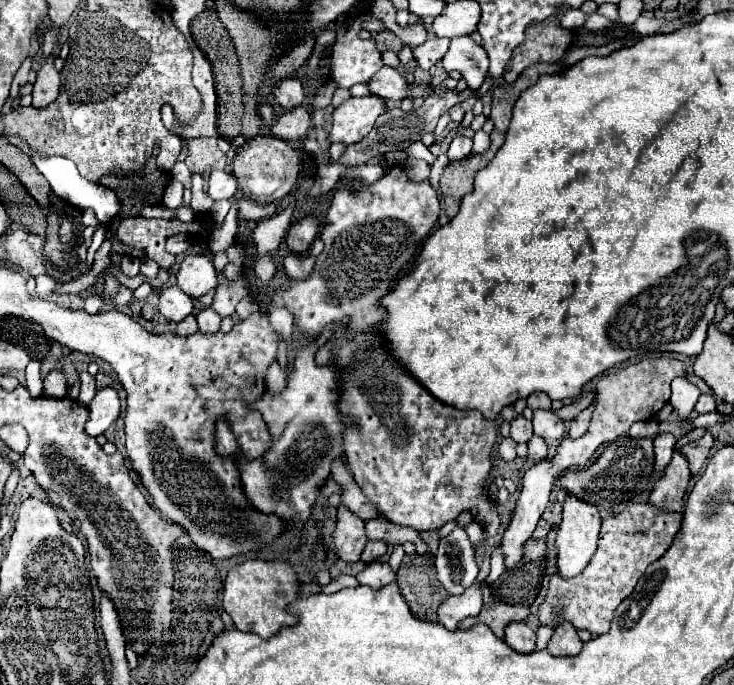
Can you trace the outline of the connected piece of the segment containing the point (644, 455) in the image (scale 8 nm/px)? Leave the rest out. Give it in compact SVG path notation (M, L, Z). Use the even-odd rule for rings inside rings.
M620 436L600 454L600 458L592 466L584 470L566 470L558 478L558 486L588 504L594 504L598 508L610 508L620 502L646 502L652 490L650 486L652 472L654 472L652 440Z

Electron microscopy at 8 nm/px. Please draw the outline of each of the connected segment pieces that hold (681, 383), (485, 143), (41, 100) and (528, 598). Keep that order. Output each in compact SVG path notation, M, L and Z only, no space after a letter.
M678 377L671 383L671 396L670 404L678 412L678 418L688 420L694 410L694 404L700 396L700 390L694 384L690 384L688 379Z
M478 130L478 132L474 134L474 148L472 148L472 154L482 154L482 152L488 150L488 146L490 146L488 134L486 134L484 130Z
M46 62L42 64L38 76L36 76L36 82L34 82L34 92L32 92L32 106L34 108L44 108L48 106L50 102L56 100L60 92L60 76L58 76L58 70L54 68L52 62Z
M528 540L526 544L526 554L524 558L516 564L516 568L512 570L506 570L494 584L492 584L492 594L500 600L500 602L506 602L506 604L522 604L522 606L528 606L530 608L530 618L526 620L526 624L530 624L532 628L536 628L536 612L540 608L540 604L544 602L544 596L548 592L548 584L550 584L550 576L554 574L554 570L548 570L546 566L546 540Z

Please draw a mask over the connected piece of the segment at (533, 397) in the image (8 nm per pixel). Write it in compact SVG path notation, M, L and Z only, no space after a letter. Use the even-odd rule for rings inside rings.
M534 392L534 394L530 394L530 396L526 398L526 404L528 404L528 408L532 408L532 410L538 410L538 408L550 410L550 408L552 408L552 400L550 400L544 392Z

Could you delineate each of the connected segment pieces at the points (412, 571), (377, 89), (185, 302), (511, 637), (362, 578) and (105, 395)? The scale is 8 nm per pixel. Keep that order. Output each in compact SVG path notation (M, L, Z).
M404 556L398 572L398 584L414 616L426 622L438 622L438 606L450 594L438 582L436 570L428 562L428 556Z
M382 66L376 76L368 82L368 88L372 94L384 98L384 100L404 100L410 98L410 88L406 78L390 66Z
M170 286L160 294L158 312L162 312L168 320L182 322L186 316L190 316L194 312L194 304L188 294L180 292L178 286Z
M512 622L506 626L504 642L520 654L530 654L536 646L536 632L530 630L524 622Z
M372 562L356 578L364 586L380 590L382 586L386 586L386 584L390 584L394 580L394 574L392 574L392 570L390 570L390 566L386 562Z
M100 388L92 402L88 404L88 422L86 432L88 436L102 434L120 414L120 398L114 388Z

